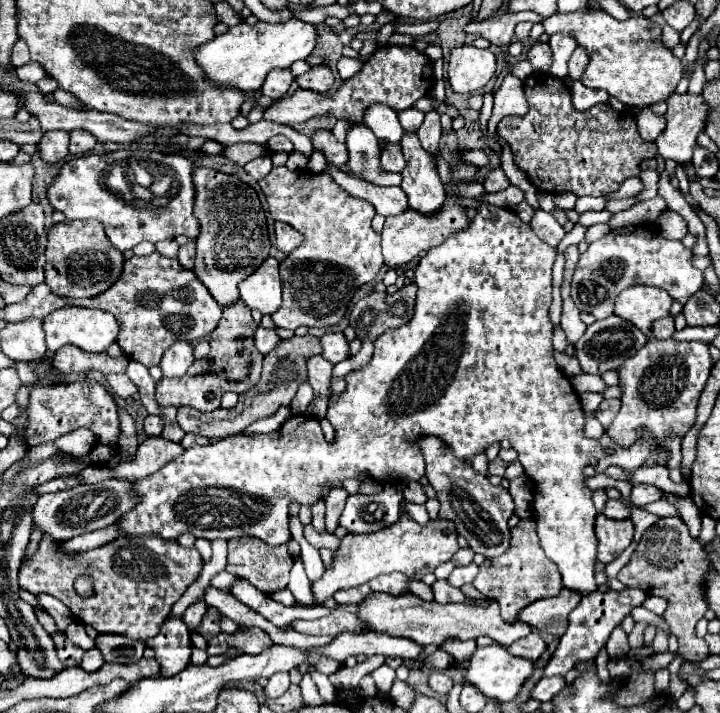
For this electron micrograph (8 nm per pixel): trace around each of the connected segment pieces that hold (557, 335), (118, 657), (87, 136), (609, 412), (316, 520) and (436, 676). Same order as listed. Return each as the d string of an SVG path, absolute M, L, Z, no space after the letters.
M560 326L554 328L554 350L560 354L566 354L566 350L568 350L568 338Z
M98 634L96 648L102 652L106 662L116 664L132 664L142 658L146 644L142 640L132 640L120 634Z
M74 130L70 132L70 154L84 154L96 146L96 138L90 132Z
M604 400L604 402L598 406L598 410L596 410L596 418L600 420L600 424L602 424L604 428L608 428L608 426L612 424L612 420L616 418L620 406L622 406L620 400Z
M320 500L320 504L316 504L316 508L312 508L312 526L316 528L316 532L326 532L324 528L324 502Z
M434 672L434 674L430 676L430 688L432 688L434 692L438 692L438 694L448 694L448 692L452 690L452 686L454 686L454 682L452 682L446 674Z

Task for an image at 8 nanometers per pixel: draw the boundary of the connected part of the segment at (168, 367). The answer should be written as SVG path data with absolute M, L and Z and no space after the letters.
M178 340L164 354L160 368L166 378L176 378L176 376L184 376L192 364L194 364L194 346Z

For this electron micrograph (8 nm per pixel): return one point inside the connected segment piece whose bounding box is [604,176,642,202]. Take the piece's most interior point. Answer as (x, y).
(632, 185)

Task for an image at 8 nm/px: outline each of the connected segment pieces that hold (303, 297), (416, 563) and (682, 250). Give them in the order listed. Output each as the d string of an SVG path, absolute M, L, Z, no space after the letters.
M274 166L270 170L270 174L266 178L262 178L258 184L260 184L262 192L266 194L266 202L268 202L272 218L290 224L304 236L304 242L298 248L294 248L286 256L284 262L280 262L282 306L272 314L274 324L278 328L286 328L286 330L296 330L298 326L324 328L324 326L338 324L344 318L354 292L360 286L364 286L366 282L376 280L380 274L380 268L384 266L380 234L376 234L370 226L370 222L376 214L372 204L350 196L330 176L324 176L324 172L314 174L308 168L288 170L286 166L280 166L280 168Z
M402 514L392 528L384 528L372 534L346 534L342 538L340 548L334 550L332 568L326 568L322 578L310 584L314 596L312 606L324 604L324 600L330 598L340 588L352 588L364 584L380 574L404 572L412 580L422 580L428 572L434 572L438 564L448 562L458 548L460 546L456 542L454 524L442 518L432 520L428 526L420 526L408 514Z
M636 224L610 230L580 256L572 278L572 300L580 312L592 312L598 320L614 314L618 294L630 286L646 284L666 288L666 292L684 304L688 296L702 288L702 270L692 264L692 250L680 240L662 238L654 226Z

